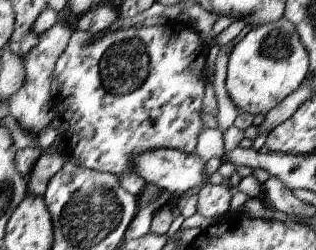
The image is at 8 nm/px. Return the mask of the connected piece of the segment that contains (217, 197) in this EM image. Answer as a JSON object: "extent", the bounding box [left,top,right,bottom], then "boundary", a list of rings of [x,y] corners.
{"extent":[197,185,233,218],"boundary":[[[202,185],[197,193],[197,213],[204,218],[220,218],[230,209],[233,192],[226,185]]]}

